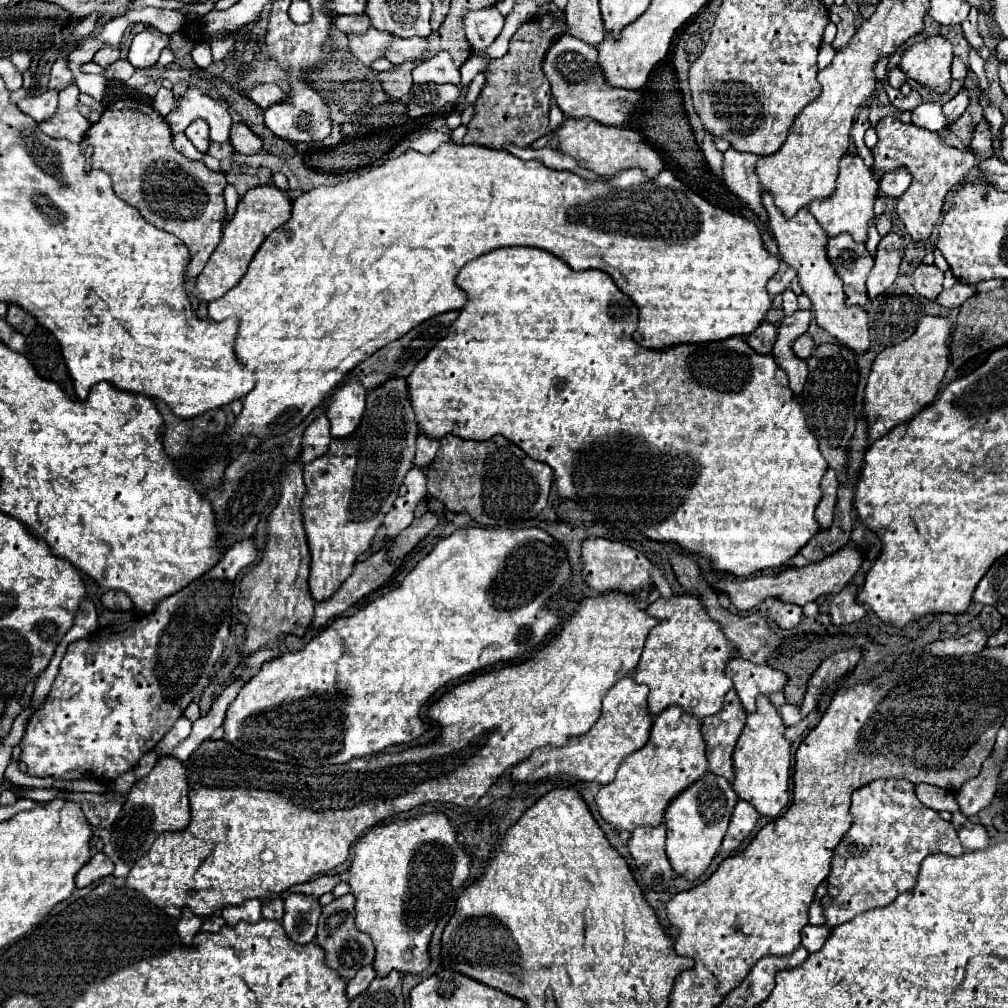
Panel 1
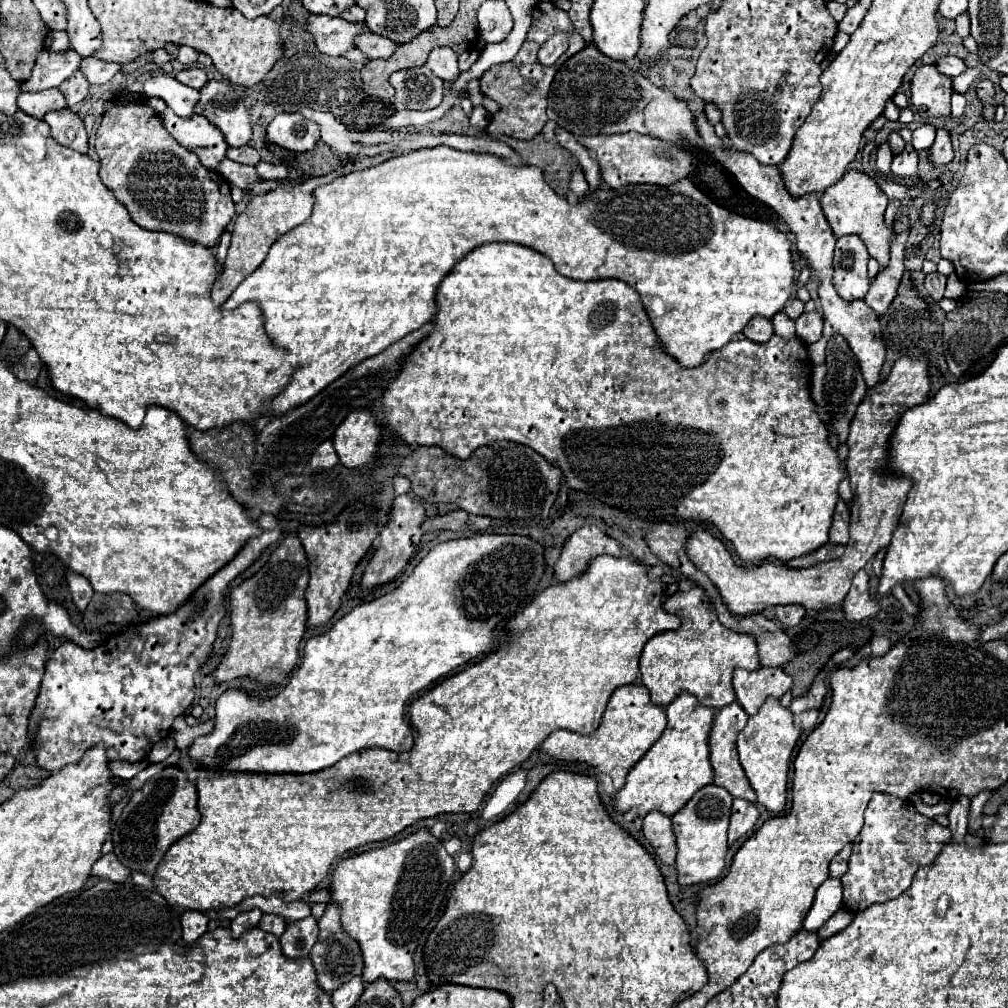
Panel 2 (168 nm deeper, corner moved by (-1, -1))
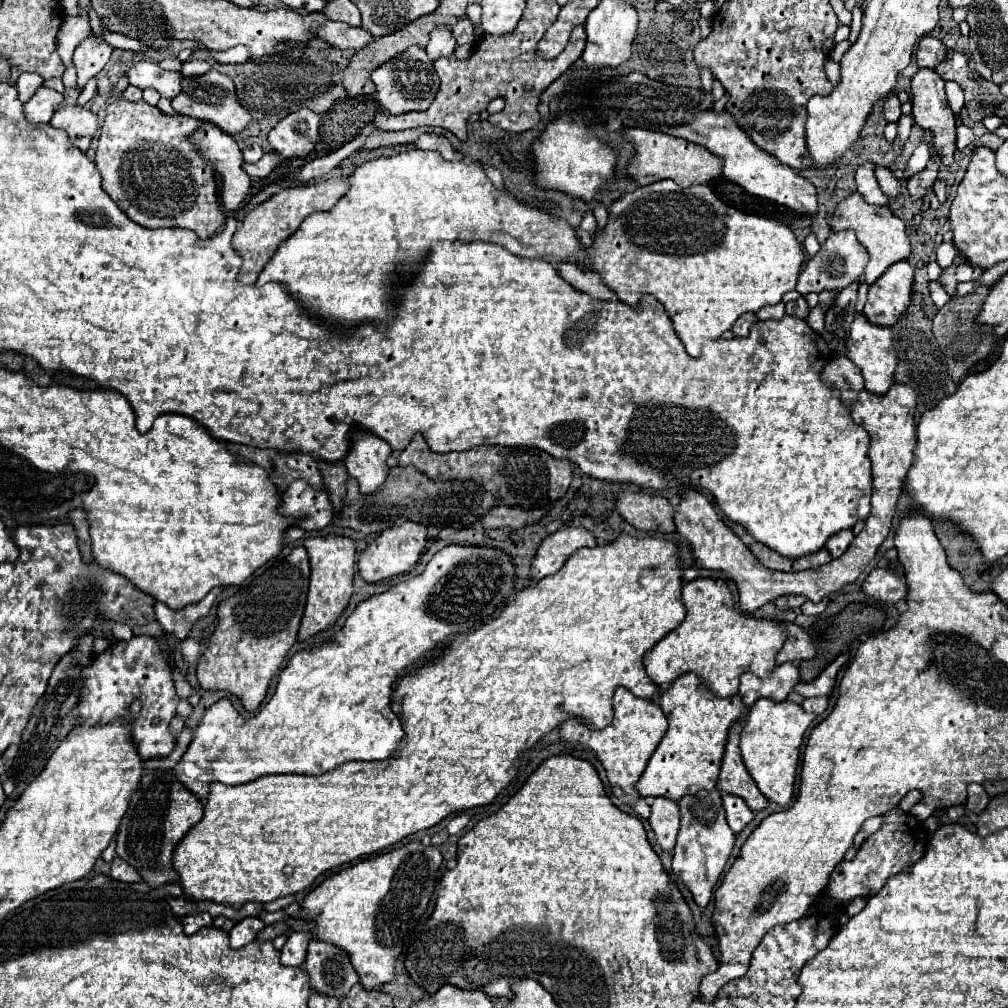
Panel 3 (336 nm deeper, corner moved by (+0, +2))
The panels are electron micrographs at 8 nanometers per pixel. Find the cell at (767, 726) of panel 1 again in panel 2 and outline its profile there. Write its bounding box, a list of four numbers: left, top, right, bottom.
[737,697,801,813]

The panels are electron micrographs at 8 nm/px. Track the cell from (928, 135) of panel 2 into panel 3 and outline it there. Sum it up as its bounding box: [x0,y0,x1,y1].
[906,142,930,178]

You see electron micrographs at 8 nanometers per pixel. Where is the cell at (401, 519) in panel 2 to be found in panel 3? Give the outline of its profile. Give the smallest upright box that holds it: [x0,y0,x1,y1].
[358,520,426,582]

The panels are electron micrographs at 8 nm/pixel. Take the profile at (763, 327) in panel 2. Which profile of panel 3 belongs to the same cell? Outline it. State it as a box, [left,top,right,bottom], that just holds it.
[732,312,758,336]

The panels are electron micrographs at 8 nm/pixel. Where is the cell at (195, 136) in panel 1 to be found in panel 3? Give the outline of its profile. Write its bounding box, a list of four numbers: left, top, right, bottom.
[188,122,250,210]

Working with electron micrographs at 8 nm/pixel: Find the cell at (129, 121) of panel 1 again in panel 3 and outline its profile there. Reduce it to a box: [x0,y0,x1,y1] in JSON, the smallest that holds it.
[96,98,226,238]

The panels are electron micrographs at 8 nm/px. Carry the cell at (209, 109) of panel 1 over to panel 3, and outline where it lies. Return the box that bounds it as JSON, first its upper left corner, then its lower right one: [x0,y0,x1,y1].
[128,62,182,98]

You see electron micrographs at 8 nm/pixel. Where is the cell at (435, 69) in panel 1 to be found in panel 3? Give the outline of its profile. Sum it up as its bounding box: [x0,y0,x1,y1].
[426,26,456,60]

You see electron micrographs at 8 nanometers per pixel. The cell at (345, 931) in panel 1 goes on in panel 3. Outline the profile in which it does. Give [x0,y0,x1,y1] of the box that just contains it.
[304,940,358,996]

